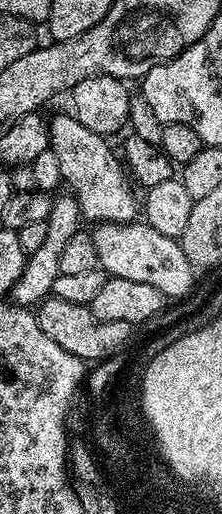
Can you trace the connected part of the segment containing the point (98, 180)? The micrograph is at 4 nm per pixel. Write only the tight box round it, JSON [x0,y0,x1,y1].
[49,112,140,225]

